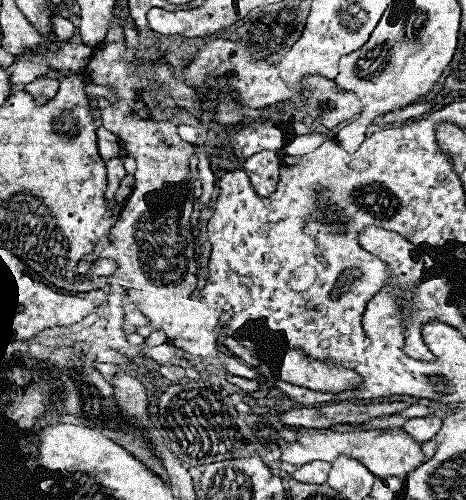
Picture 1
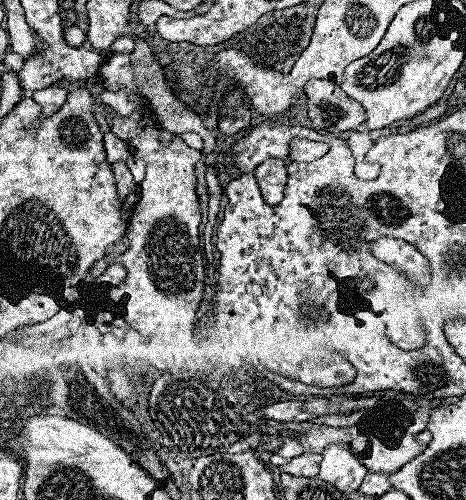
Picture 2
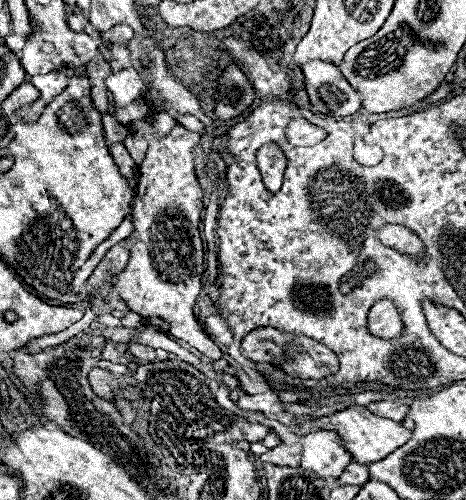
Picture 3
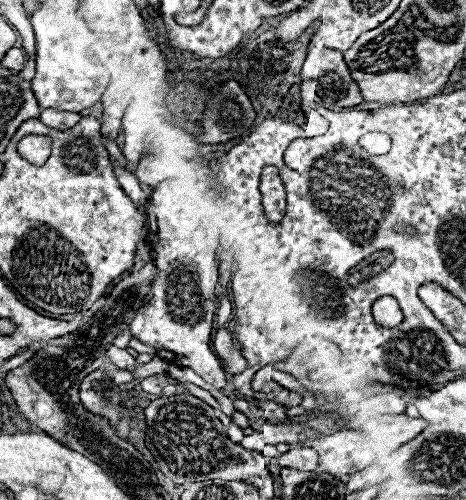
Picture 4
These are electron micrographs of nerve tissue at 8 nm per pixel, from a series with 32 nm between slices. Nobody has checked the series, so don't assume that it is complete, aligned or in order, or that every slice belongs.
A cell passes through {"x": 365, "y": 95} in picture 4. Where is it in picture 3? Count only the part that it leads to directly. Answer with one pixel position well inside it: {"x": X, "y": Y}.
{"x": 412, "y": 54}

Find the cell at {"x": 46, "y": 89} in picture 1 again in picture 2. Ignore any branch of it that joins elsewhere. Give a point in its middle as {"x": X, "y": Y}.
{"x": 51, "y": 99}

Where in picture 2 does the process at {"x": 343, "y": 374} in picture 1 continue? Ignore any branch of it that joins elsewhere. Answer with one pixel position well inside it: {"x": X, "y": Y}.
{"x": 318, "y": 367}

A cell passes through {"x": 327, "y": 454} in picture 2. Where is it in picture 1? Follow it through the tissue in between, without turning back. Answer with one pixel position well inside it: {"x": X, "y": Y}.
{"x": 350, "y": 478}

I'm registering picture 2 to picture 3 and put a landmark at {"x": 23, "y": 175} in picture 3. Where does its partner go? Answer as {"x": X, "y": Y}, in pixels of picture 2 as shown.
{"x": 6, "y": 164}

